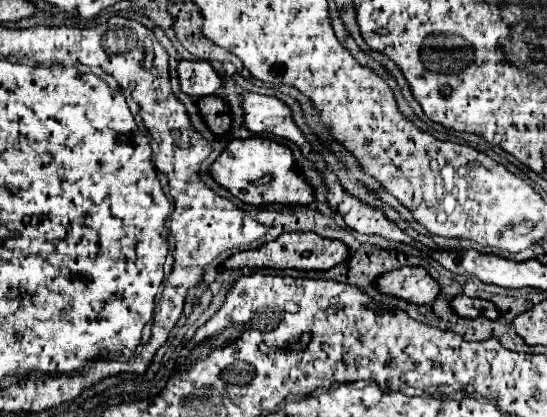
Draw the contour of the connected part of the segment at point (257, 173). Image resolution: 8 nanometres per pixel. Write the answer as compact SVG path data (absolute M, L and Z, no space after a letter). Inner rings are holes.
M250 136L246 140L232 138L226 146L226 150L220 154L220 158L210 166L210 174L214 180L232 192L238 200L246 204L314 204L314 188L308 184L308 180L300 174L298 168L294 168L294 154L288 146L282 146L274 140ZM266 174L272 176L270 184L256 184Z

